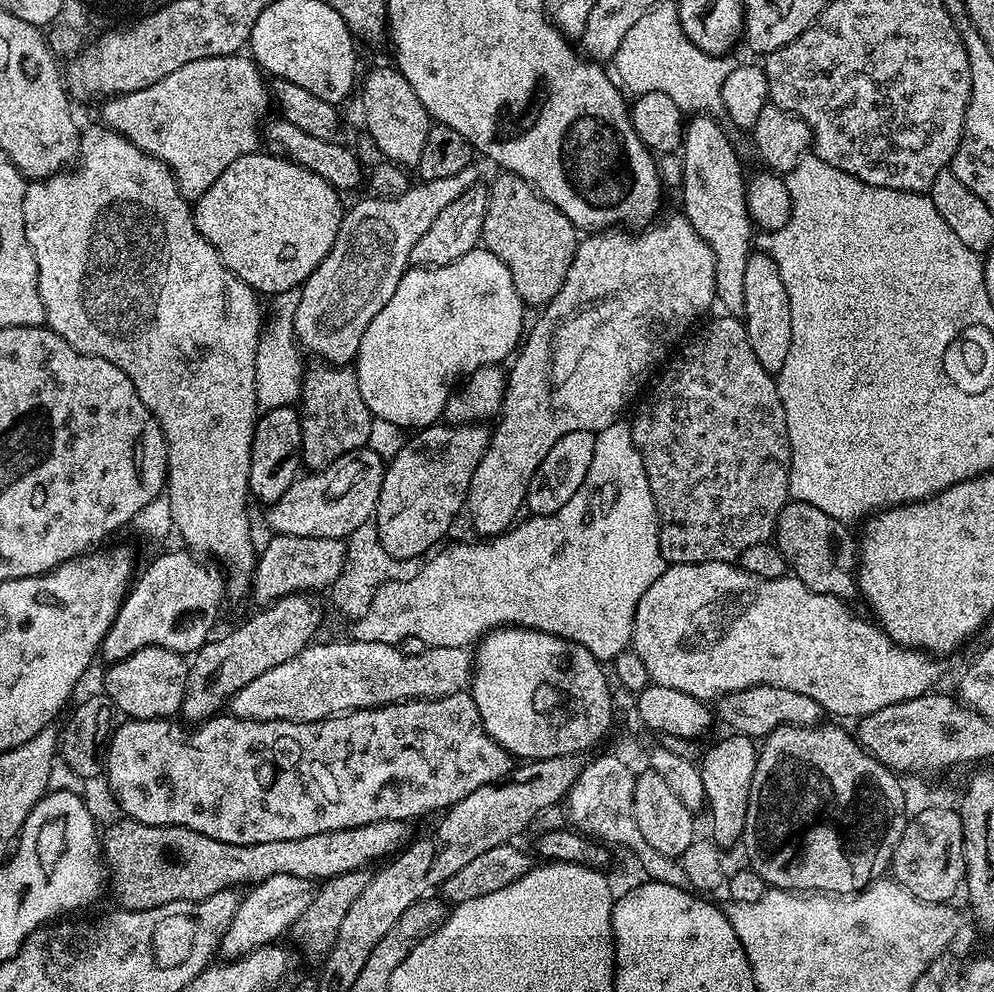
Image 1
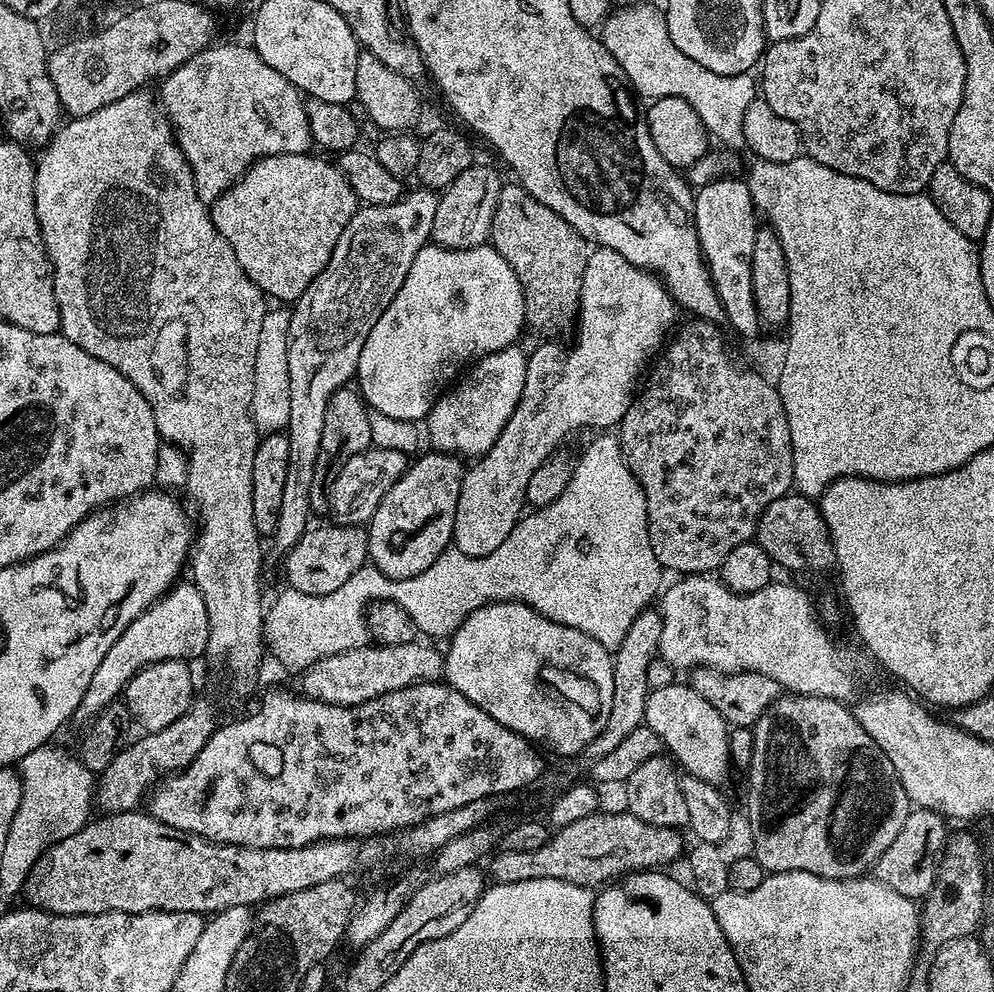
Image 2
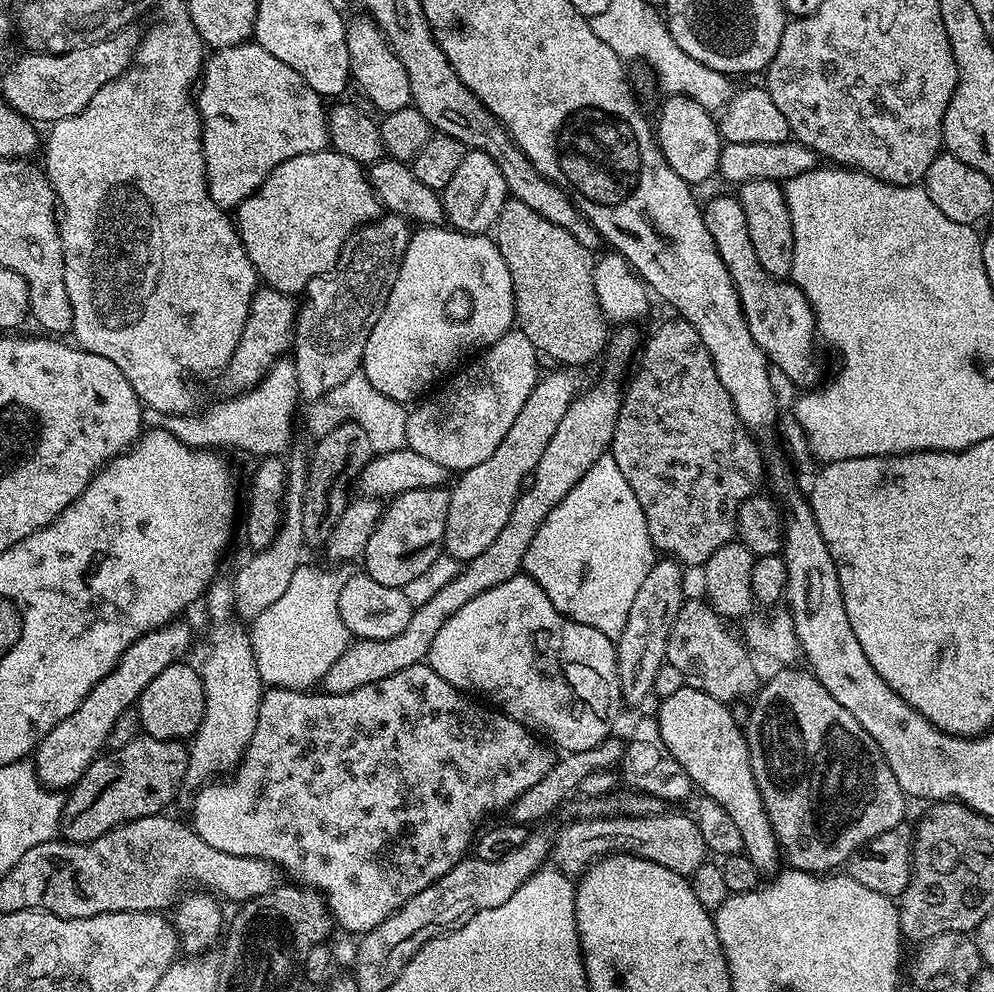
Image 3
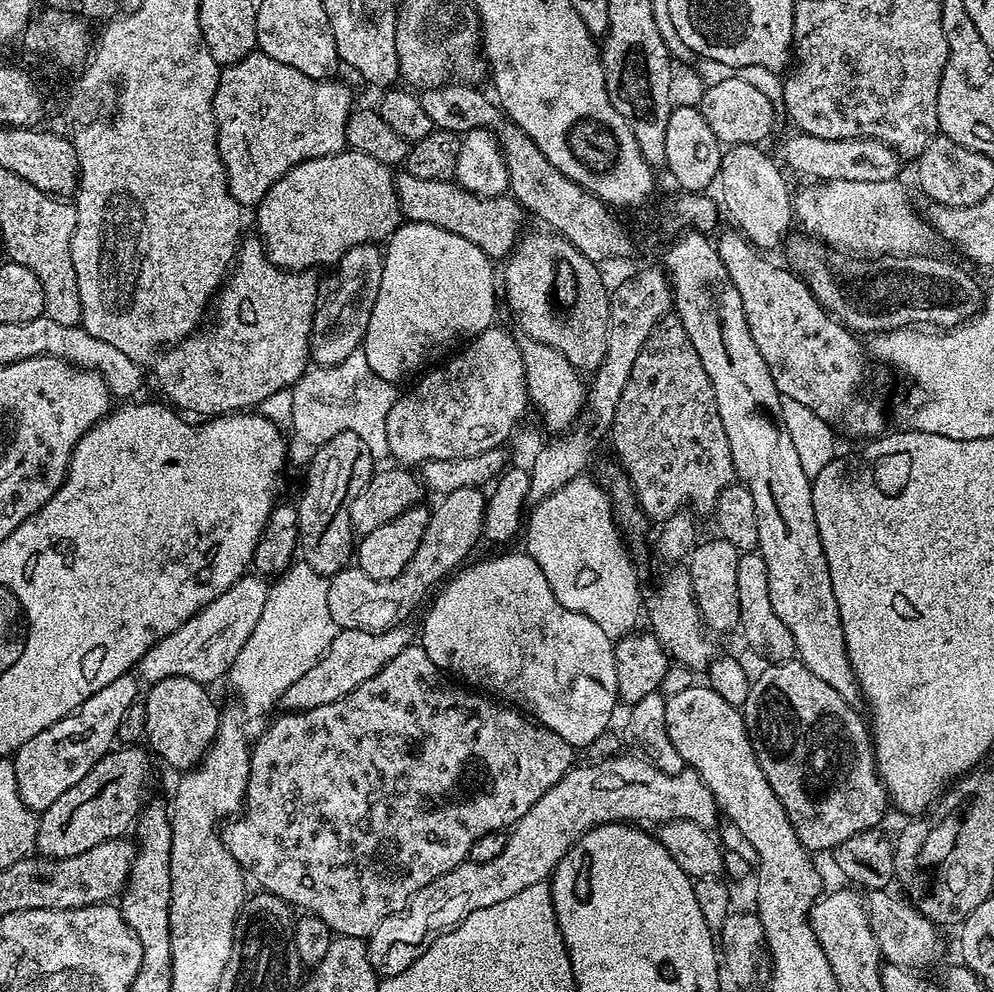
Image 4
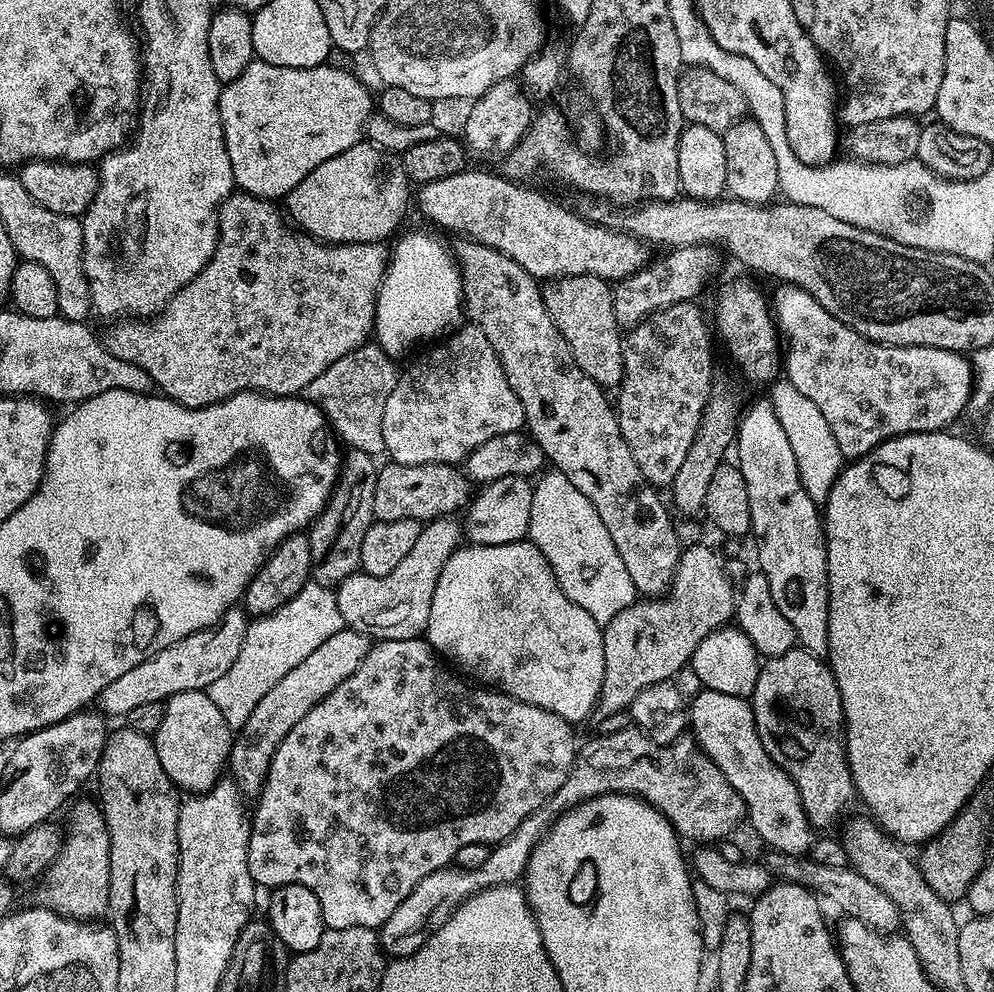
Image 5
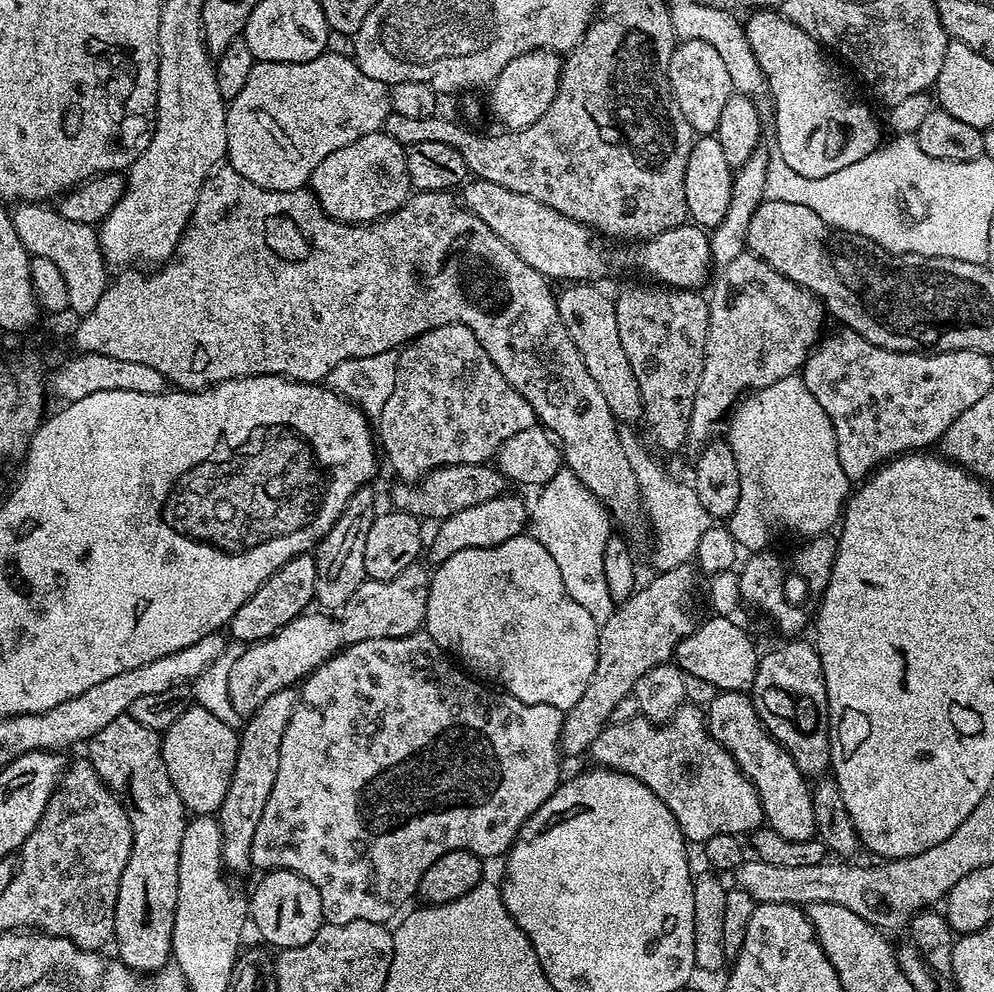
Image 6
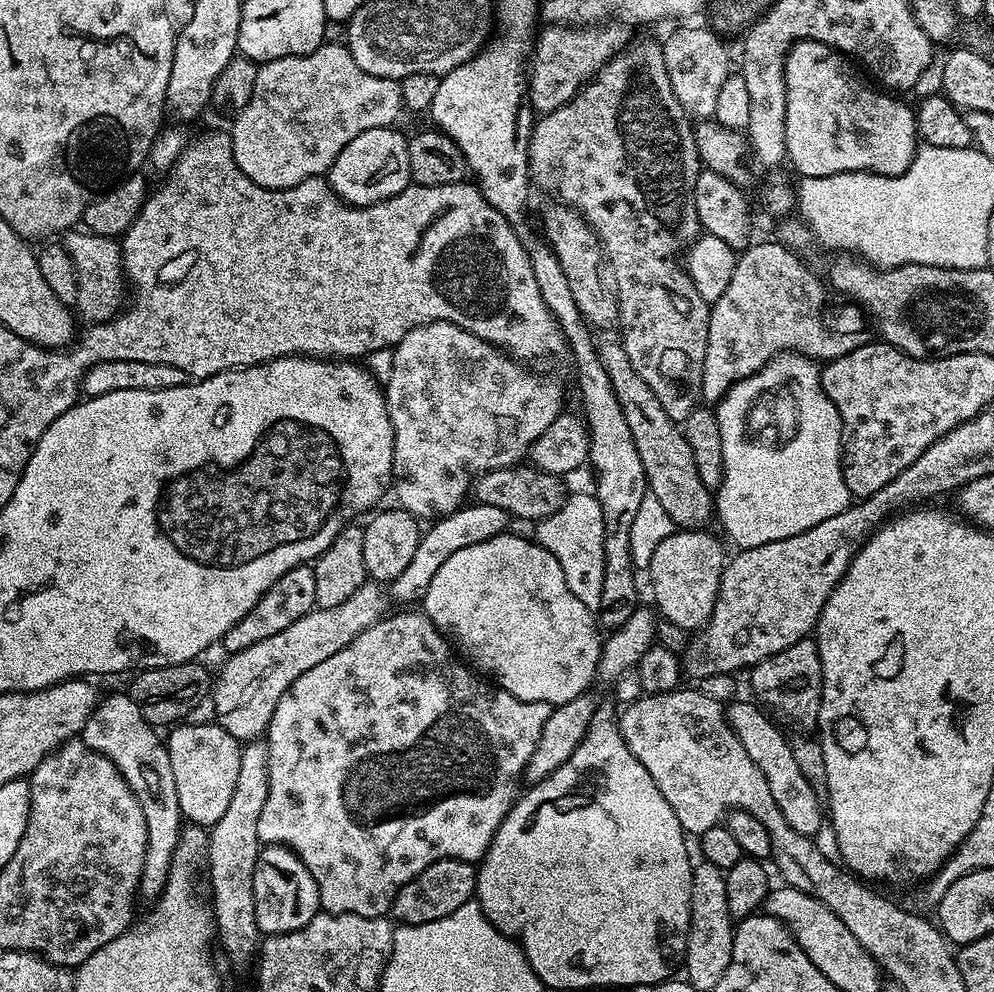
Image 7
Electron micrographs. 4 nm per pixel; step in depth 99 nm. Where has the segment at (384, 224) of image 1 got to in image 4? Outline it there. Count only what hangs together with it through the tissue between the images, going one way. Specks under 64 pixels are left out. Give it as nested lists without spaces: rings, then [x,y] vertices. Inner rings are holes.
[[[376,244],[354,246],[335,265],[336,277],[332,285],[327,285],[322,299],[316,305],[310,334],[310,356],[317,365],[340,364],[351,352],[364,343],[366,326],[378,298],[378,286],[382,286],[382,266],[384,253]],[[245,574],[241,580],[234,582],[234,586],[230,586],[230,590],[226,590],[226,594],[218,594],[214,602],[207,604],[202,611],[191,616],[182,626],[178,626],[174,634],[166,634],[166,638],[150,646],[150,650],[146,650],[146,654],[142,654],[142,658],[136,664],[135,671],[139,679],[148,686],[162,682],[164,678],[190,678],[205,686],[212,686],[215,680],[223,681],[234,666],[238,654],[242,654],[242,646],[246,646],[246,638],[250,638],[254,625],[262,615],[269,589],[270,584],[265,577],[259,574]]]

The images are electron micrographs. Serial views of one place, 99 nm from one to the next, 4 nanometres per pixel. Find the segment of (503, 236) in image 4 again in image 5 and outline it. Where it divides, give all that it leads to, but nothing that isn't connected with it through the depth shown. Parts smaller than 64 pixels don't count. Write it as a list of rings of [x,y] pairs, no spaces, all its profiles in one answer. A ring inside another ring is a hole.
[[[465,170],[458,174],[450,174],[450,178],[438,178],[438,182],[419,185],[414,196],[414,204],[426,219],[445,228],[448,232],[457,232],[457,237],[476,240],[480,244],[490,246],[506,258],[514,258],[522,270],[535,276],[537,281],[547,282],[561,276],[593,276],[609,282],[624,280],[639,268],[649,263],[649,245],[630,236],[626,232],[610,228],[602,224],[591,224],[578,212],[555,204],[548,196],[535,192],[532,186],[509,180],[503,174],[495,176],[492,172],[471,172]]]

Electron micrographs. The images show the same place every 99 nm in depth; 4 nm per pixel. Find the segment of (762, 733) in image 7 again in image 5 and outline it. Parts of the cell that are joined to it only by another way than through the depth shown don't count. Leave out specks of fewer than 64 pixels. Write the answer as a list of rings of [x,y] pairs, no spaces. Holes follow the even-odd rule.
[[[704,688],[697,696],[691,697],[686,708],[686,720],[690,725],[691,739],[695,740],[701,750],[711,758],[714,766],[722,770],[726,782],[734,786],[734,790],[744,803],[747,823],[749,825],[752,823],[753,830],[765,840],[765,845],[774,851],[803,857],[814,843],[813,826],[806,818],[806,810],[802,810],[798,786],[794,786],[790,774],[786,774],[786,770],[782,770],[782,766],[778,766],[778,762],[774,762],[774,758],[766,754],[766,746],[762,746],[762,738],[758,738],[751,703],[743,696],[718,694],[718,690]]]

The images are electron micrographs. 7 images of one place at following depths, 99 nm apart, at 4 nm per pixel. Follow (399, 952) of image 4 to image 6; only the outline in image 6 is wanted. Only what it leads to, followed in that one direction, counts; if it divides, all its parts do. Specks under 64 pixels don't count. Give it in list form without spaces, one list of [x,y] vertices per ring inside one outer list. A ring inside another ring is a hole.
[[[685,702],[665,724],[653,724],[639,714],[633,714],[629,720],[619,720],[609,723],[602,734],[594,738],[590,756],[596,759],[593,761],[619,768],[621,772],[628,772],[650,786],[650,790],[654,790],[654,794],[658,794],[658,798],[666,802],[670,814],[674,814],[685,841],[700,846],[705,840],[714,838],[714,834],[751,834],[765,823],[758,790],[754,790],[751,782],[744,777],[731,754],[708,733],[705,713],[697,705]]]

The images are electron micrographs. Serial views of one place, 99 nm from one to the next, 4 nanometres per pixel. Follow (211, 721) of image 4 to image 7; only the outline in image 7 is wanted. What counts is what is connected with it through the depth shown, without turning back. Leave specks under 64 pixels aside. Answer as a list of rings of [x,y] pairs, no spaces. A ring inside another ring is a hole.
[[[181,722],[171,729],[166,736],[168,753],[170,754],[170,766],[174,770],[174,786],[178,789],[178,806],[180,815],[188,824],[199,824],[201,828],[208,830],[222,818],[223,812],[230,803],[230,797],[234,795],[234,786],[238,782],[238,766],[242,766],[240,750],[241,741],[235,740],[221,724],[190,724]]]

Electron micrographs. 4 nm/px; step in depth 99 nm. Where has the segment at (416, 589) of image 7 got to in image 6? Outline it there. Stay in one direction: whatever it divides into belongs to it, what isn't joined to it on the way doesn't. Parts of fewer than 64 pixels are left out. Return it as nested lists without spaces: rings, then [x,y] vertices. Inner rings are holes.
[[[505,494],[498,498],[490,498],[490,502],[482,502],[479,506],[466,506],[466,510],[458,510],[458,514],[450,514],[450,518],[439,521],[435,525],[436,533],[430,536],[432,549],[427,549],[426,556],[439,566],[446,558],[454,558],[458,550],[474,550],[475,548],[493,548],[502,542],[510,542],[510,538],[521,535],[529,527],[530,508],[516,496]]]

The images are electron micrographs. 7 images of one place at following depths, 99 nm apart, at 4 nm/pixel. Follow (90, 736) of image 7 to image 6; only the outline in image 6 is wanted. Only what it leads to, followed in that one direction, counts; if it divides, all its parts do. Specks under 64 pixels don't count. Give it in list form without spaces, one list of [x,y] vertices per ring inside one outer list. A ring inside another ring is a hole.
[[[125,714],[114,718],[114,722],[110,722],[110,726],[102,726],[102,730],[98,730],[98,734],[94,734],[91,740],[87,741],[88,748],[87,763],[91,765],[93,771],[97,773],[101,780],[116,793],[117,796],[123,798],[130,805],[132,817],[132,849],[130,850],[130,858],[126,862],[126,870],[122,872],[122,882],[118,884],[118,894],[116,895],[116,905],[114,906],[114,945],[116,944],[116,952],[119,963],[131,968],[136,974],[151,974],[158,968],[165,967],[169,963],[172,953],[172,931],[174,930],[174,914],[178,906],[178,854],[182,850],[182,834],[186,823],[186,809],[182,798],[178,798],[178,790],[174,790],[174,782],[170,782],[170,774],[166,762],[162,758],[162,750],[160,749],[161,737],[146,726],[142,726],[142,722],[138,722],[130,714]]]

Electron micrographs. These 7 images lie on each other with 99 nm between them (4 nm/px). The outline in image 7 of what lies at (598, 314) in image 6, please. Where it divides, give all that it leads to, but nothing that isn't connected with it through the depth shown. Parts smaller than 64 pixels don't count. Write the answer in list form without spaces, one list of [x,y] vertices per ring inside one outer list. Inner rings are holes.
[[[612,338],[599,345],[602,366],[606,366],[606,374],[610,374],[610,386],[614,386],[614,395],[618,398],[618,406],[622,406],[622,414],[626,414],[626,423],[630,426],[630,434],[634,438],[634,446],[638,446],[638,458],[642,458],[642,470],[648,479],[648,491],[662,504],[673,524],[681,529],[703,529],[707,520],[714,516],[714,496],[708,487],[698,478],[698,466],[694,466],[694,454],[690,450],[690,442],[686,442],[681,425],[662,410],[662,402],[654,398],[654,390],[642,382],[638,370],[634,370],[630,358],[626,358],[626,350],[619,339]]]

